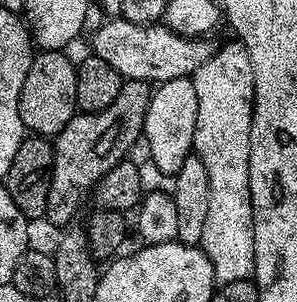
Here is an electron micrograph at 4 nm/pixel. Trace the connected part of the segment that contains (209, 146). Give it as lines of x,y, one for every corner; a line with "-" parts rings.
241,42
216,47
215,52
190,77
193,92
197,94
197,126
193,134
194,155
205,162
209,173
209,211
205,218
205,230
201,230
199,244
203,253
213,262
213,274
219,284
250,280
255,274
253,258
253,202
249,194
249,150
251,127
255,109
255,75
247,48

